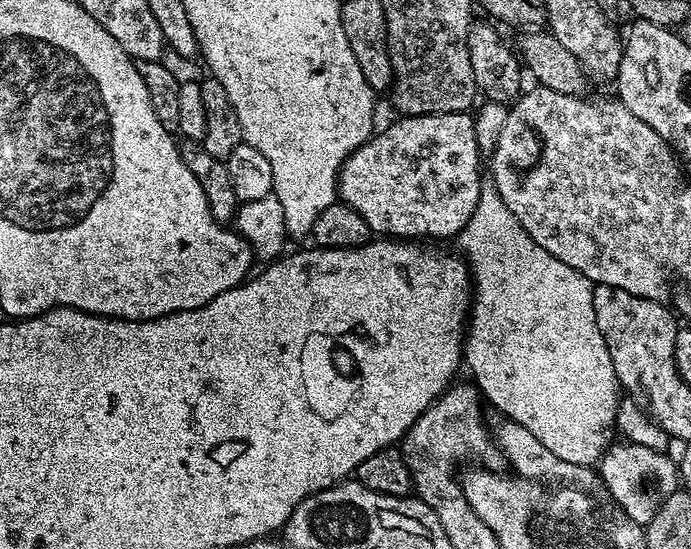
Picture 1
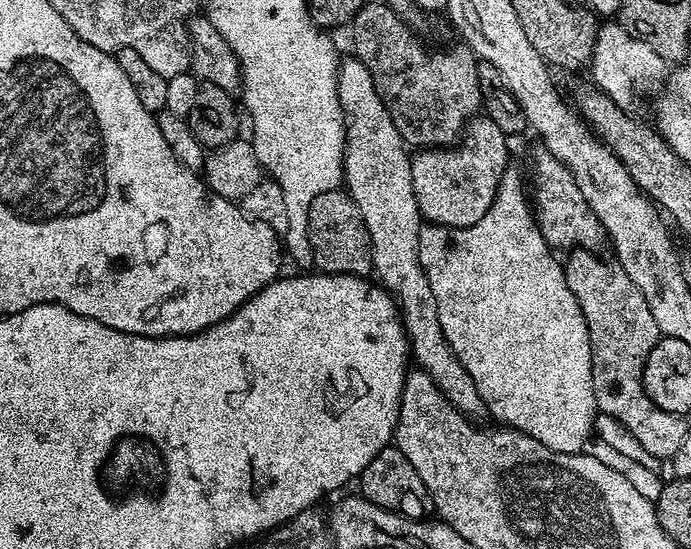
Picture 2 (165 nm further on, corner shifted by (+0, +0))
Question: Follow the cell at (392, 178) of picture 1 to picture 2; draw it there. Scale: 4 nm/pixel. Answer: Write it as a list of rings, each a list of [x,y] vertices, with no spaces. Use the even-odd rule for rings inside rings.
[[[481,115],[464,125],[455,146],[413,151],[410,156],[412,185],[421,217],[429,224],[441,224],[444,228],[465,228],[478,222],[490,210],[490,202],[494,202],[494,194],[509,167],[508,144],[509,137],[488,116]]]

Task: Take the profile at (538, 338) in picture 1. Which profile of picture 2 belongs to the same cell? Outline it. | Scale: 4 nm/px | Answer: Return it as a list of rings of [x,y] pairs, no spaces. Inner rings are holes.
[[[508,170],[500,180],[498,190],[494,194],[494,202],[490,202],[490,210],[465,228],[444,228],[441,224],[425,223],[420,229],[420,261],[422,270],[430,282],[430,290],[434,296],[434,306],[438,308],[438,322],[442,325],[442,334],[446,342],[450,342],[450,350],[462,366],[466,366],[466,372],[470,378],[474,378],[474,386],[478,386],[478,394],[482,394],[482,402],[489,413],[497,416],[501,425],[515,431],[524,432],[530,438],[542,442],[555,452],[579,453],[587,445],[594,432],[594,425],[598,415],[596,399],[594,398],[594,382],[592,381],[592,355],[590,354],[590,334],[586,326],[586,318],[582,318],[582,310],[578,306],[578,298],[566,286],[566,274],[564,265],[558,259],[555,260],[548,244],[542,238],[540,229],[537,228],[533,211],[530,209],[526,194],[520,190],[520,180]]]

